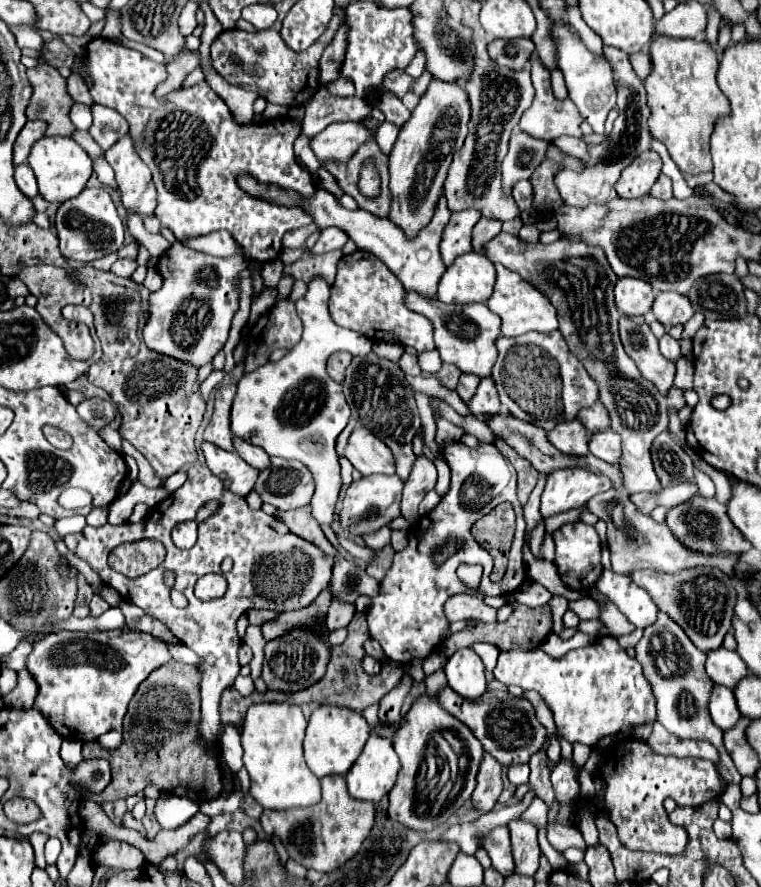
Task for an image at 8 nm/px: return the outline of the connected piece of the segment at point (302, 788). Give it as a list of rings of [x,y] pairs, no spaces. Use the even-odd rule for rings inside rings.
[[[253,703],[247,709],[245,715],[245,727],[241,735],[241,745],[243,745],[243,763],[245,769],[251,775],[251,795],[255,801],[264,809],[285,810],[293,807],[311,807],[321,801],[321,791],[319,791],[319,779],[311,773],[303,759],[303,735],[305,735],[307,721],[297,705],[289,703]]]

